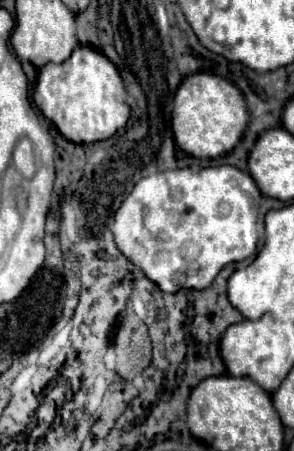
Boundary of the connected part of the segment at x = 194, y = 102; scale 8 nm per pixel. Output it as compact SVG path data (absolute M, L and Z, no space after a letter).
M196 72L182 80L174 96L172 132L178 148L196 158L216 158L230 152L248 124L248 108L242 92L224 78Z

